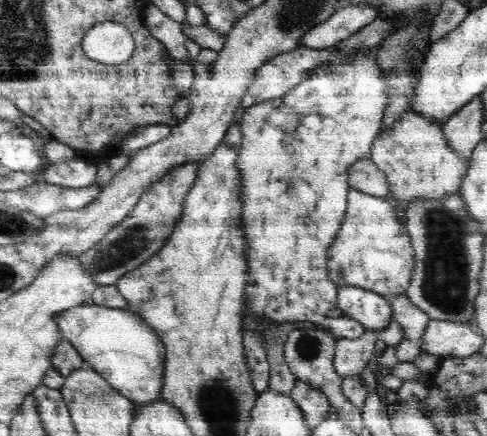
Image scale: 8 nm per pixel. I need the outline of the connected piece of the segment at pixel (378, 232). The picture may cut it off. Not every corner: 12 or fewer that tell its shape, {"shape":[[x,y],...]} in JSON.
{"shape":[[350,187],[329,279],[390,297],[415,251],[386,197]]}

